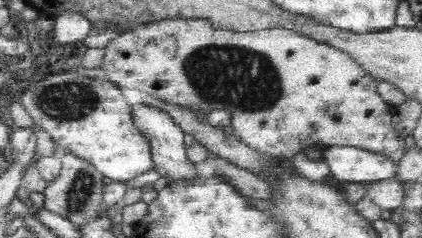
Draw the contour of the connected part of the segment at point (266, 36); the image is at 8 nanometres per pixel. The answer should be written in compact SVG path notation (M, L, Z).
M167 18L157 22L137 24L135 28L127 30L119 38L111 40L105 46L105 55L101 68L107 73L107 79L116 82L121 90L135 88L135 90L146 92L153 98L163 99L171 103L179 103L179 105L187 105L187 107L202 110L204 113L218 108L229 109L231 111L231 125L229 129L231 134L235 135L249 148L274 158L281 158L284 161L290 161L297 151L303 151L307 146L317 143L321 143L326 148L332 146L351 146L358 149L365 149L372 153L386 154L395 160L395 162L399 162L405 152L404 136L399 134L399 131L395 129L394 125L395 108L379 95L379 91L377 90L379 81L346 52L317 42L315 39L310 39L308 36L291 29L268 28L261 29L260 31L237 32L219 29L218 27L214 27L207 19L197 18Z

